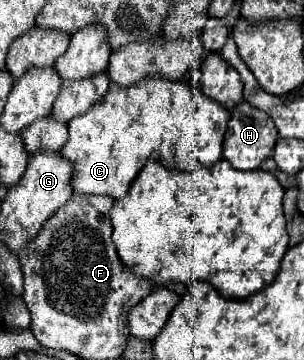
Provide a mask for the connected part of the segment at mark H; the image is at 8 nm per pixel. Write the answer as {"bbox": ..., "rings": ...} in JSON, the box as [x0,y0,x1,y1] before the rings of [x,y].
{"bbox":[223,101,279,171],"rings":[[[243,101],[241,105],[235,105],[235,109],[231,109],[231,119],[227,123],[227,133],[225,133],[225,143],[223,143],[223,157],[235,169],[243,169],[243,171],[257,169],[261,161],[273,153],[277,139],[279,139],[279,133],[271,117],[267,117],[267,113],[263,113],[261,109],[255,109],[251,103]]]}

